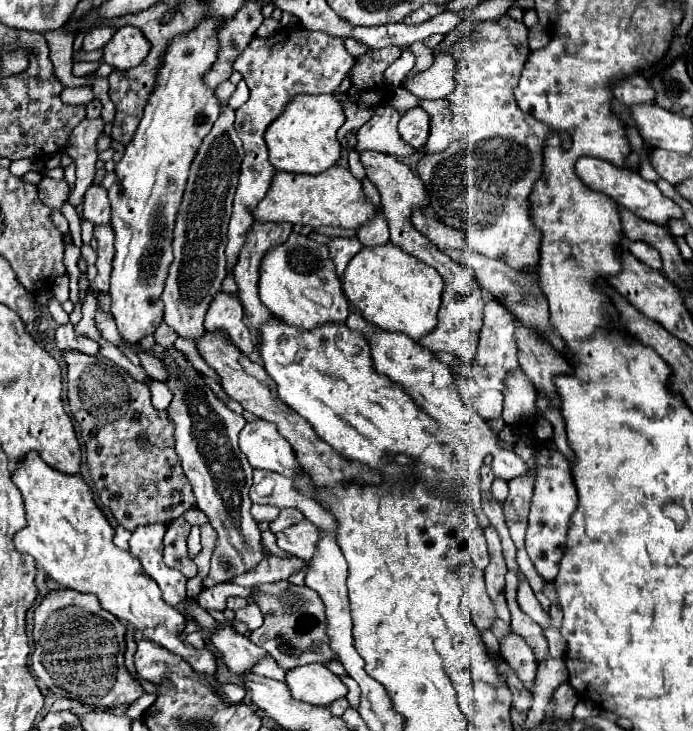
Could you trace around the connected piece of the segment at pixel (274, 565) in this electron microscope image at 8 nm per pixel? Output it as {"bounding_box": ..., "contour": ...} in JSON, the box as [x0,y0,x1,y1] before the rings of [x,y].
{"bounding_box":[231,556,303,588],"contour":[[[265,556],[253,570],[237,574],[231,584],[239,584],[245,588],[251,588],[261,582],[279,582],[287,580],[293,572],[303,568],[303,560],[299,558],[279,558],[279,556]]]}

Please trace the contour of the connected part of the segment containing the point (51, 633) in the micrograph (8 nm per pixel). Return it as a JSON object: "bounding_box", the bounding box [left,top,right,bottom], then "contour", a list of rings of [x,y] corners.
{"bounding_box":[31,590,143,706],"contour":[[[51,590],[35,608],[33,628],[35,652],[31,666],[35,676],[55,694],[65,694],[83,704],[119,706],[135,702],[143,688],[135,682],[125,664],[125,624],[103,610],[93,594],[77,590]]]}

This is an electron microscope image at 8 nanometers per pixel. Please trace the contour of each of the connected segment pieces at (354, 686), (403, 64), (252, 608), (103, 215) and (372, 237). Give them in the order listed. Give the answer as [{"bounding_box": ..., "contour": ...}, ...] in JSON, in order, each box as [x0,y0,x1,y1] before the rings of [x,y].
[{"bounding_box":[341,676,361,708],"contour":[[[341,676],[341,682],[343,682],[343,684],[349,688],[349,694],[347,694],[347,698],[349,698],[349,704],[357,708],[359,694],[361,694],[361,690],[359,690],[359,684],[357,684],[357,682],[355,682],[351,676]]]},{"bounding_box":[385,50,415,88],"contour":[[[403,50],[401,56],[385,70],[385,82],[391,88],[397,88],[401,84],[401,80],[411,72],[411,68],[415,66],[415,62],[415,56],[409,50]]]},{"bounding_box":[235,604,264,630],"contour":[[[247,604],[235,612],[235,619],[249,626],[249,630],[255,630],[263,624],[264,616],[257,604]]]},{"bounding_box":[83,184,111,224],"contour":[[[91,184],[83,196],[83,216],[93,224],[105,224],[111,218],[111,206],[107,190],[99,184]]]},{"bounding_box":[355,212,389,246],"contour":[[[377,212],[369,222],[361,224],[355,232],[363,246],[379,246],[389,242],[389,226],[383,212]]]}]

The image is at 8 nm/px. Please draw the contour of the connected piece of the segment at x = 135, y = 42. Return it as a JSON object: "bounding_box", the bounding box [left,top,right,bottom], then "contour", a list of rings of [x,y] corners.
{"bounding_box":[103,26,151,70],"contour":[[[135,26],[119,28],[103,48],[103,60],[119,70],[135,68],[147,56],[151,44]]]}

